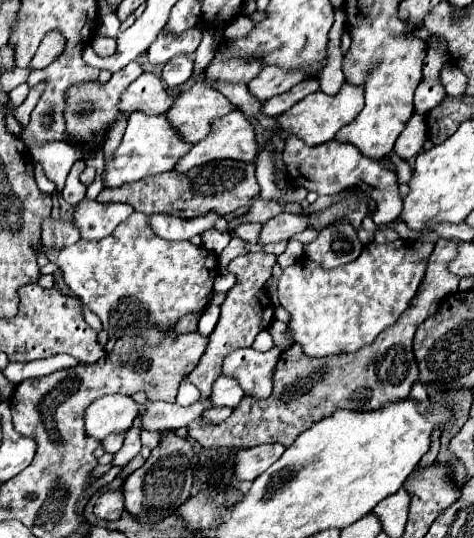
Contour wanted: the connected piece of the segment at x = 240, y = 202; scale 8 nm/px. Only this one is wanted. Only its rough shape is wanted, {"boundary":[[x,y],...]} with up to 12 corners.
{"boundary":[[223,159],[187,173],[103,189],[99,203],[145,215],[225,217],[259,195],[255,163]]}

